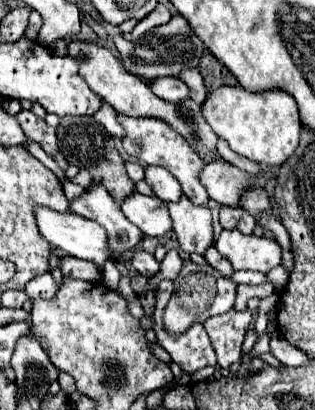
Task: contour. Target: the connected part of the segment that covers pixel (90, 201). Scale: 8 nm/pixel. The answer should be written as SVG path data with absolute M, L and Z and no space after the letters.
M93 182L79 198L75 198L73 202L69 202L69 208L73 210L73 212L77 212L79 216L85 216L85 218L89 218L89 220L93 220L93 222L97 222L97 224L101 224L105 230L107 230L107 238L109 238L109 260L105 262L105 266L103 266L103 276L105 276L105 282L115 290L117 288L117 282L119 282L119 270L117 270L117 266L115 266L115 260L117 260L117 256L121 254L121 252L125 252L125 250L133 250L137 244L139 244L139 240L143 238L143 232L135 226L135 224L131 224L123 214L121 214L121 210L119 210L119 204L109 196L109 192L105 190L105 186L101 186L101 184L97 184L97 182Z

